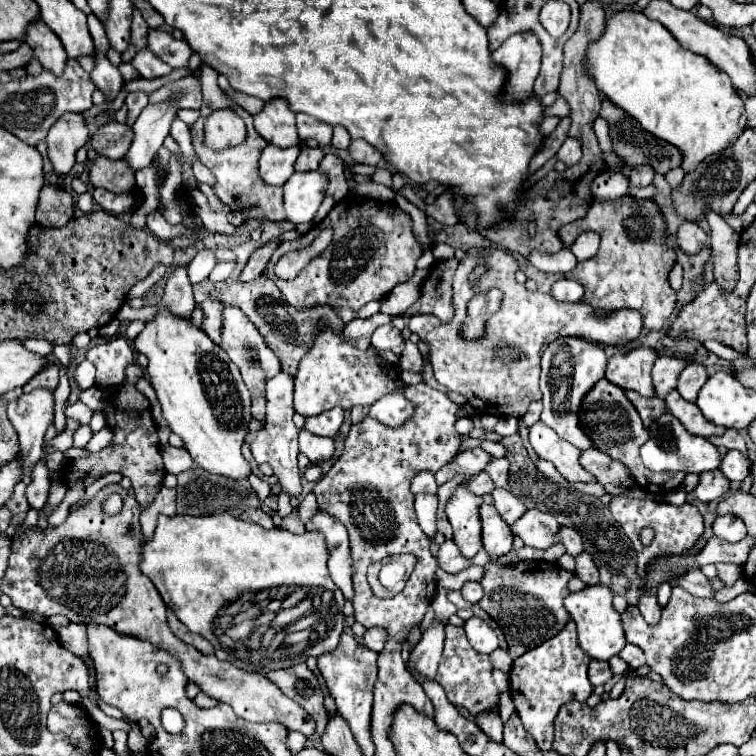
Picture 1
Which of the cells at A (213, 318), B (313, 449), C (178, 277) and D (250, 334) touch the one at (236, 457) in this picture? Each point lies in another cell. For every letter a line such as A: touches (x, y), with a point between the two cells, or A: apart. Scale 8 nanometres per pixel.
A: touches (209, 336)
B: apart
C: touches (174, 313)
D: touches (240, 375)

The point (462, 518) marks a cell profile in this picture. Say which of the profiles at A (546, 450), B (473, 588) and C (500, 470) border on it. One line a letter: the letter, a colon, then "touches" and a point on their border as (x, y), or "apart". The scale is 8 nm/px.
A: apart
B: apart
C: apart

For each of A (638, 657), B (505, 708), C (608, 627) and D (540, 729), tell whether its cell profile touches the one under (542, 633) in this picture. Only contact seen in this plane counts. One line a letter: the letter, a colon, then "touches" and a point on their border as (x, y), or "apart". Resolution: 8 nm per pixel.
A: apart
B: apart
C: touches (565, 607)
D: touches (543, 641)

